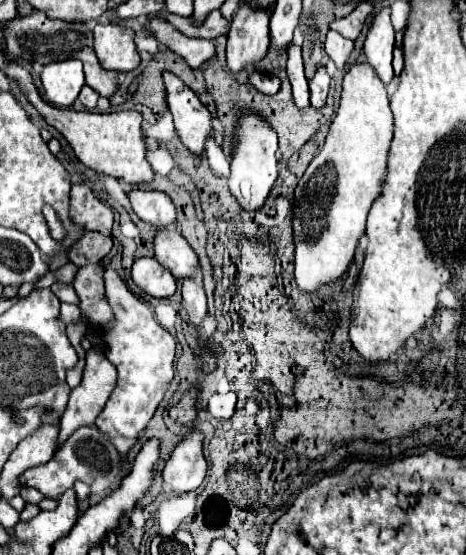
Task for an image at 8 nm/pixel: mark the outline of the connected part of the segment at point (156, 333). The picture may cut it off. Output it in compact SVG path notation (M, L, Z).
M114 269L104 271L106 297L114 309L114 321L108 327L100 327L104 335L104 353L118 369L118 383L112 391L102 413L96 417L96 425L102 433L116 437L140 437L152 419L156 407L164 399L170 381L174 377L174 337L154 319L154 313L138 301L120 275Z

